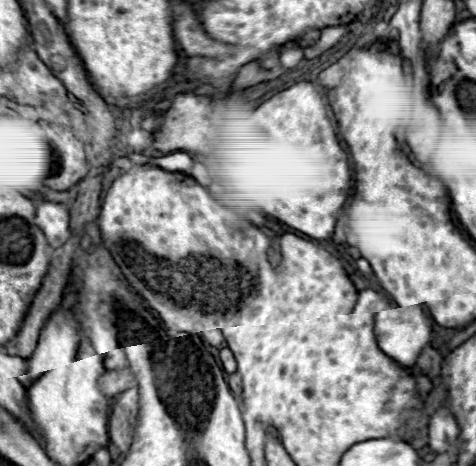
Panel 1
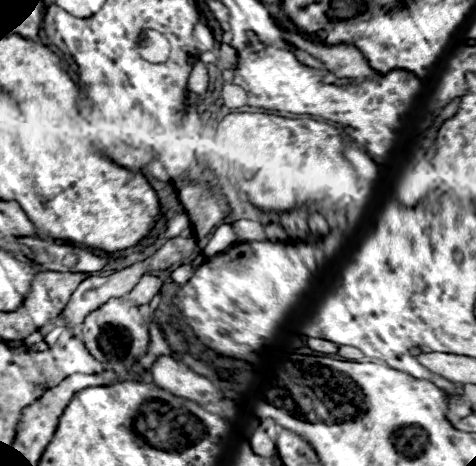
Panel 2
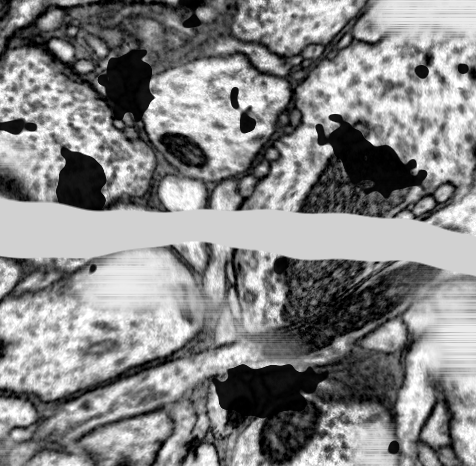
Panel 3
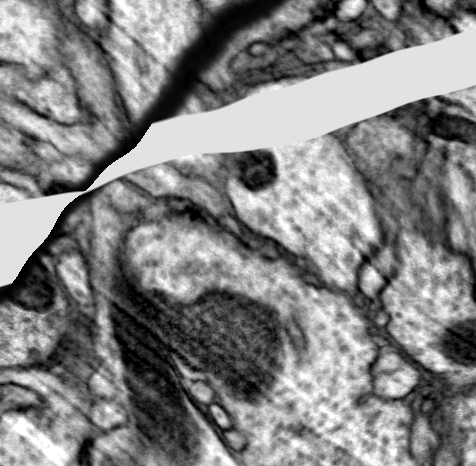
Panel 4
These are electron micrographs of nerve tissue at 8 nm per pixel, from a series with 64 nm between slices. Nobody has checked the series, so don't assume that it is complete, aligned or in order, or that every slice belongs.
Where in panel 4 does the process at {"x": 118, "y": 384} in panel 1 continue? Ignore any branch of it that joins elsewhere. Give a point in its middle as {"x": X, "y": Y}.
{"x": 106, "y": 414}

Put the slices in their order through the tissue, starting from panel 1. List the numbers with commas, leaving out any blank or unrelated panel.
1, 2, 4, 3

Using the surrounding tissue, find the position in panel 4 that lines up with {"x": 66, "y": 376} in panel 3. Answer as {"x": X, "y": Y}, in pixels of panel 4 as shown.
{"x": 121, "y": 53}

